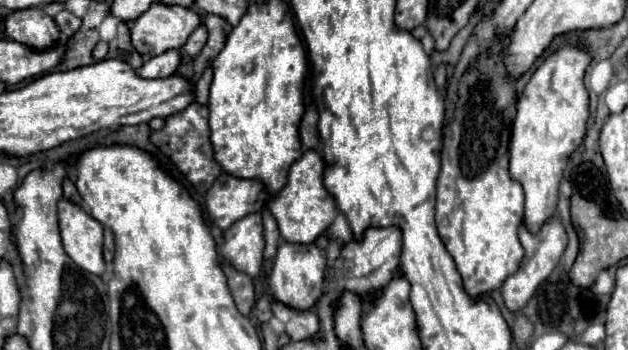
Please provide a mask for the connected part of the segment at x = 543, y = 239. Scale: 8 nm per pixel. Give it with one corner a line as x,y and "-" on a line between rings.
558,218
548,220
542,226
540,234
530,234
524,228
524,224
520,226
520,232
518,234
520,234
520,242
522,242
522,248
524,248
524,260
522,260
518,272
512,274
512,276
508,276
504,280
504,284
502,284
502,288
500,288
502,290
504,304
506,304
506,308
510,312
520,312
528,304
528,300
532,298
532,294
536,292
536,288
540,286
540,282
546,280
550,276
550,272
556,268
556,264
558,264
558,260
560,260
566,244
568,244
568,236
566,236
564,226
560,224

